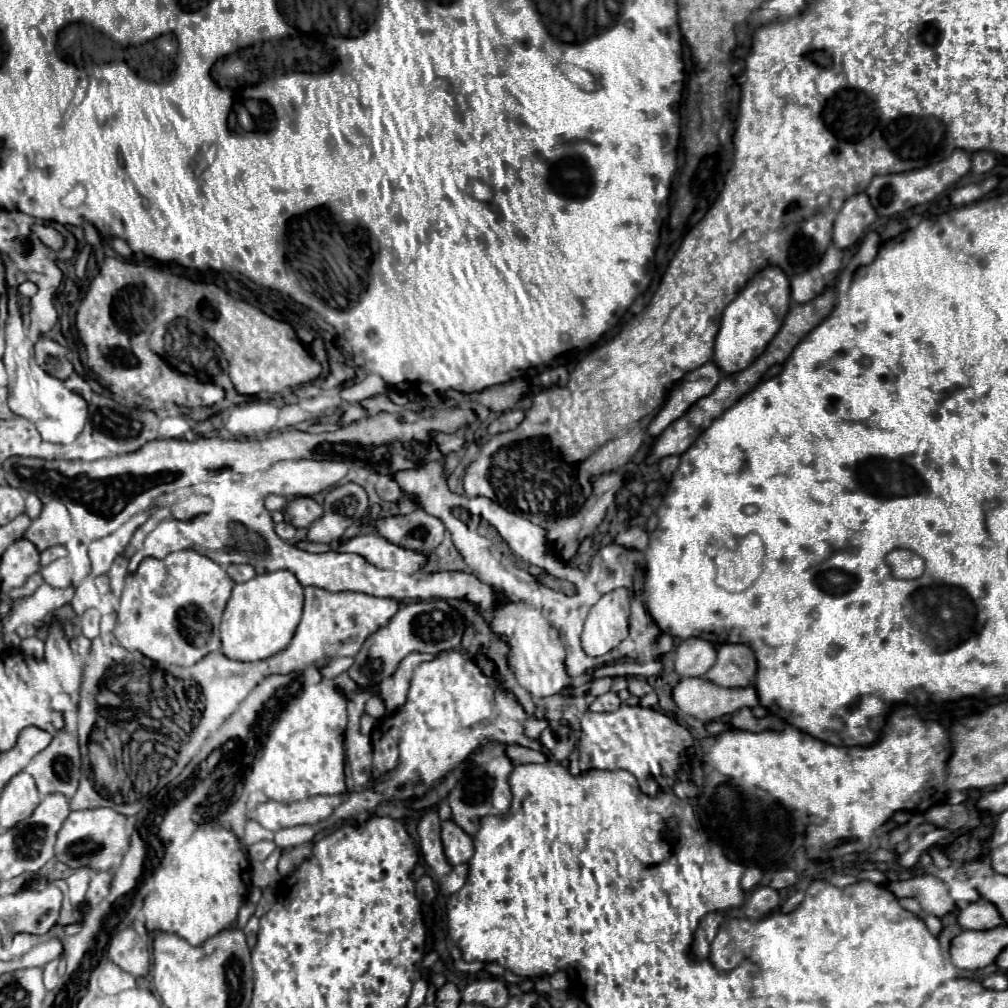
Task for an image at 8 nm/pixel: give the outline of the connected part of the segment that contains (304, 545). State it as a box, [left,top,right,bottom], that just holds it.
[296,541,333,553]

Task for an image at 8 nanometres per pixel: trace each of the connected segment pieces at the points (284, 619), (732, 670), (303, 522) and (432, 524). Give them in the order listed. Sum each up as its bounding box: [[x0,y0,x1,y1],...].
[[222,569,304,661],[706,645,756,687],[284,497,322,529],[378,509,444,553]]

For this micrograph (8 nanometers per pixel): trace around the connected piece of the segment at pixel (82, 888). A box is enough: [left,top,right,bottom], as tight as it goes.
[48,867,90,907]

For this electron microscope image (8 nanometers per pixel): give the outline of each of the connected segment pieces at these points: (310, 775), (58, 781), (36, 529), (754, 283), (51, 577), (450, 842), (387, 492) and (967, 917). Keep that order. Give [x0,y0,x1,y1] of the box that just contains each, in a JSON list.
[[256,679,346,803],[26,731,80,799],[24,499,72,551],[714,267,790,375],[40,559,74,589],[442,821,474,865],[376,475,400,503],[958,901,1002,929]]

